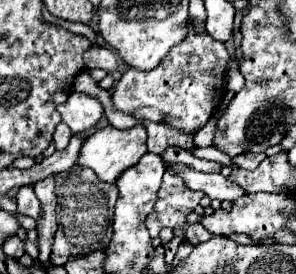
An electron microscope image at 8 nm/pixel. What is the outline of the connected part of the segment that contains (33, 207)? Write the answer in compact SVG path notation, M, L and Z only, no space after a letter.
M24 185L18 189L18 195L16 195L16 203L18 203L18 211L32 217L32 219L38 219L42 209L40 209L40 201L36 199L34 195L34 187L32 185Z

